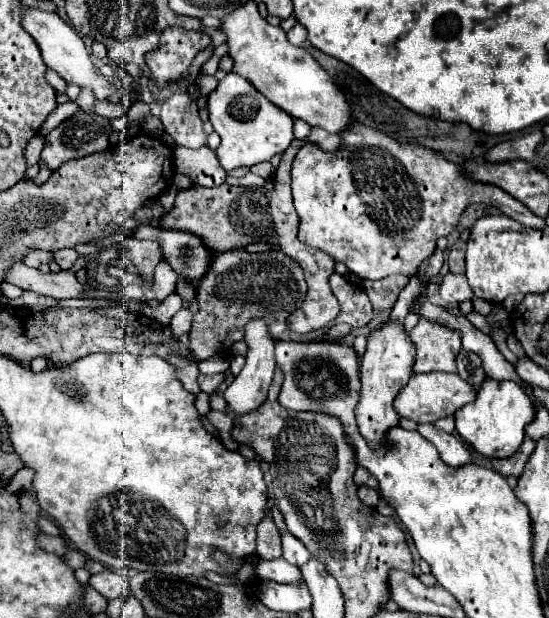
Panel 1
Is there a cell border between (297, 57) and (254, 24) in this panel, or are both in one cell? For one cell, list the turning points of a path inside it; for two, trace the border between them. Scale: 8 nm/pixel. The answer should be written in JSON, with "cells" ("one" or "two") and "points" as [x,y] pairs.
{"cells":"one","points":[[288,49],[274,52]]}

